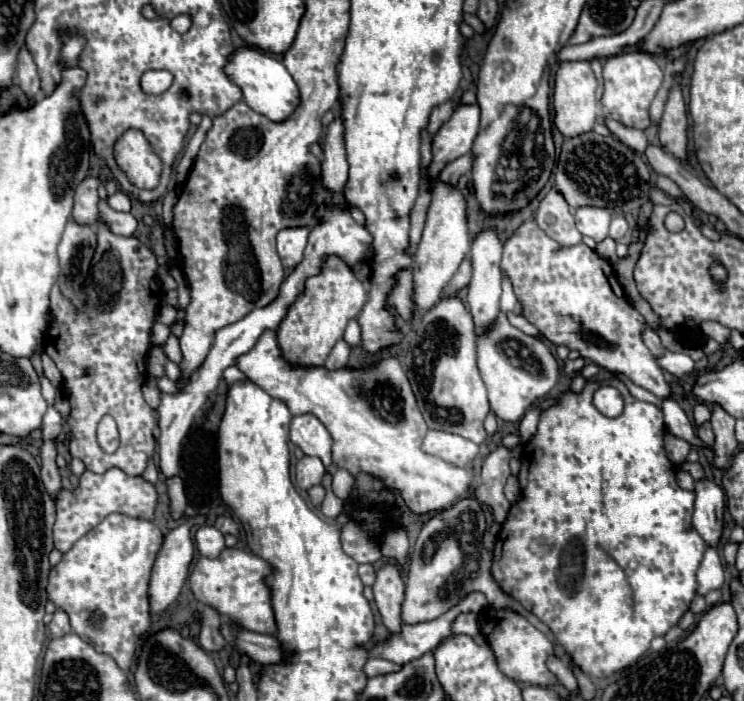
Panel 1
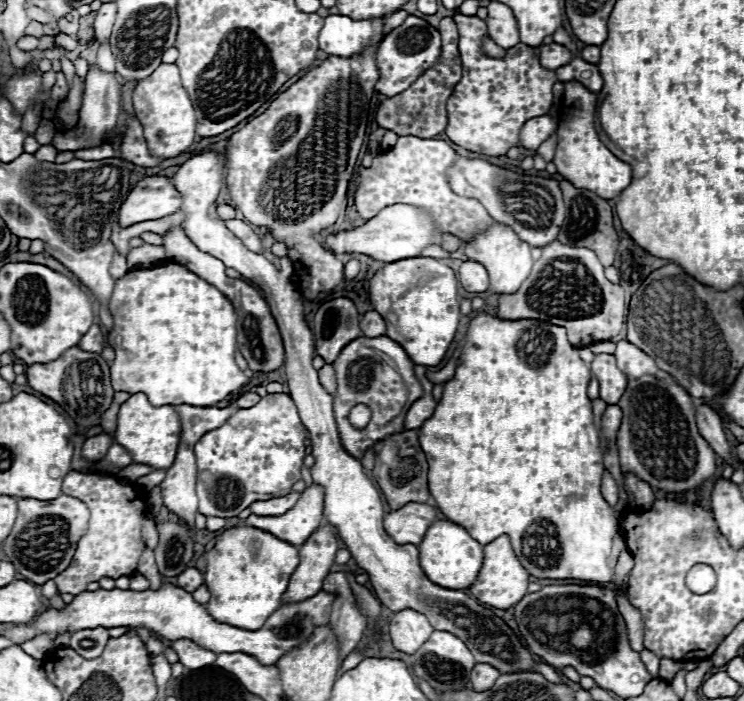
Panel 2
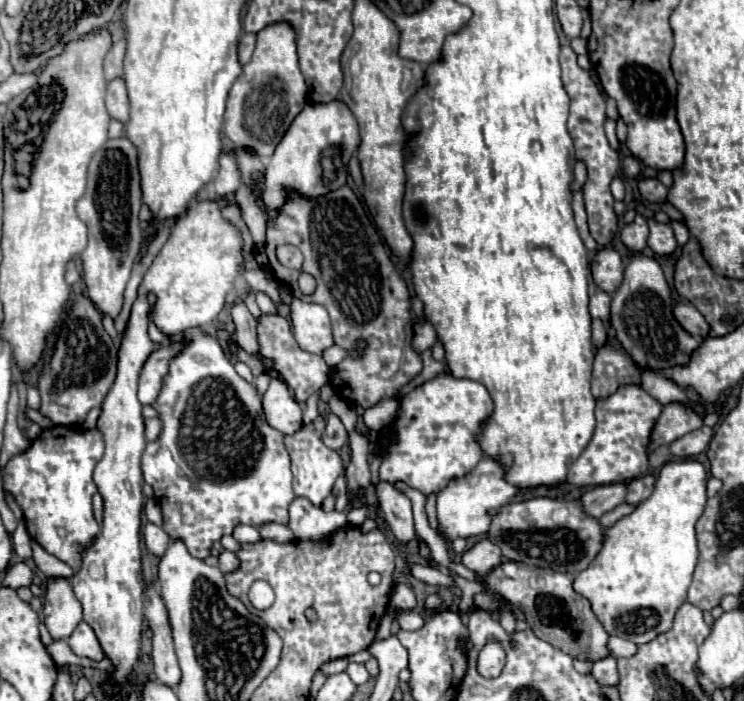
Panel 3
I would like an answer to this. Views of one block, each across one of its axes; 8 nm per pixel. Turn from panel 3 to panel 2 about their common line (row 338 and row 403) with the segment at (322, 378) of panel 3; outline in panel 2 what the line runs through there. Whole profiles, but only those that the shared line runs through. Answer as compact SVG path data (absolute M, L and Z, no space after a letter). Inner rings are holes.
M266 394L256 406L238 410L232 418L228 418L224 426L204 434L194 446L198 460L196 492L200 500L200 512L204 516L232 518L258 500L270 500L290 494L292 486L302 478L300 470L306 456L306 438L308 430L302 426L298 408L288 394Z

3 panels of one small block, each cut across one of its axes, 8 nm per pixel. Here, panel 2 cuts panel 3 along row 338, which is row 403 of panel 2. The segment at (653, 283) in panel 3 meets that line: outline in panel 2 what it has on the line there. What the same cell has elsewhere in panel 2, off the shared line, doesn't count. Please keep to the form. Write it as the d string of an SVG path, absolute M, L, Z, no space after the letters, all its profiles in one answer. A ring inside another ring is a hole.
M628 340L616 342L616 362L618 368L628 374L628 388L622 394L618 406L622 408L622 424L618 430L618 454L620 454L620 466L624 474L634 474L636 478L648 482L652 488L658 488L666 494L682 496L690 490L698 490L704 482L712 482L716 478L716 454L708 446L708 442L700 436L696 426L696 402L678 386L672 374L666 374L664 370L658 370L656 362L638 346L634 346Z

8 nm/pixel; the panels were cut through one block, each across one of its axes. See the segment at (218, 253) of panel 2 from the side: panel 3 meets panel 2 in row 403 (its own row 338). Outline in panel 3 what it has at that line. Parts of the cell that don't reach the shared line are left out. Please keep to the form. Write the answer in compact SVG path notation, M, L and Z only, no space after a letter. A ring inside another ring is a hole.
M292 298L290 302L290 324L298 346L312 354L322 354L332 340L330 316L324 306Z

